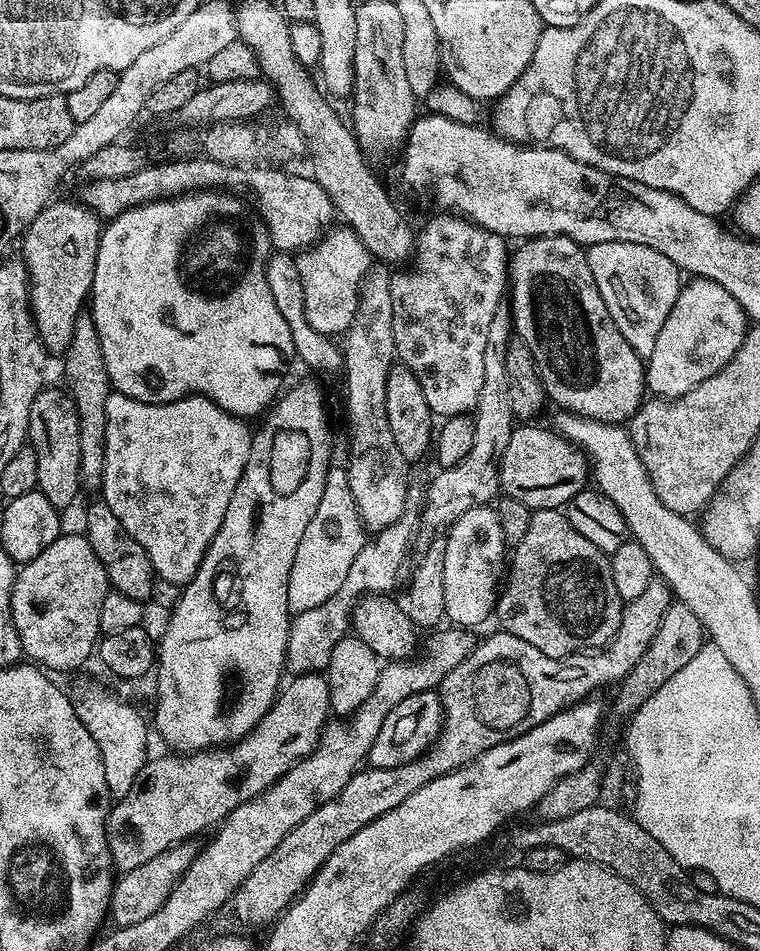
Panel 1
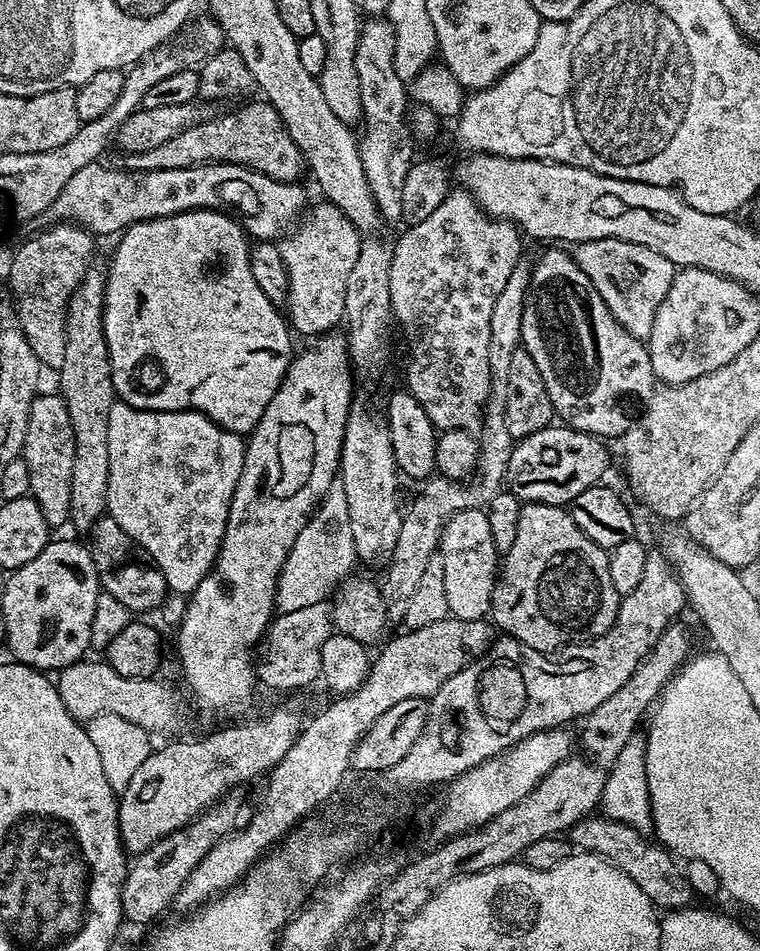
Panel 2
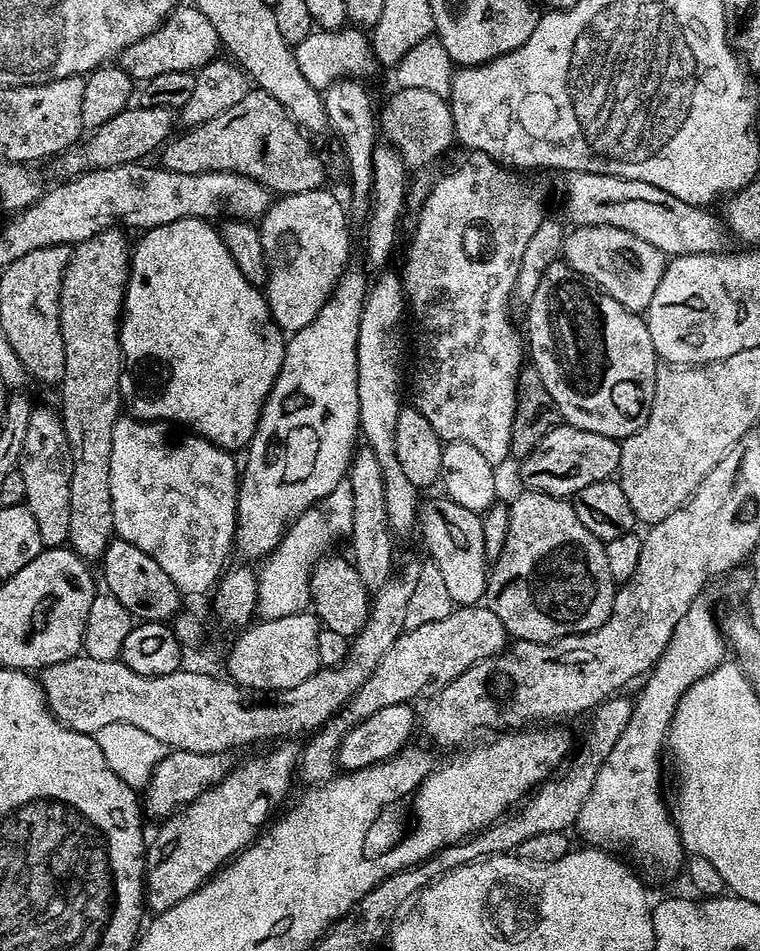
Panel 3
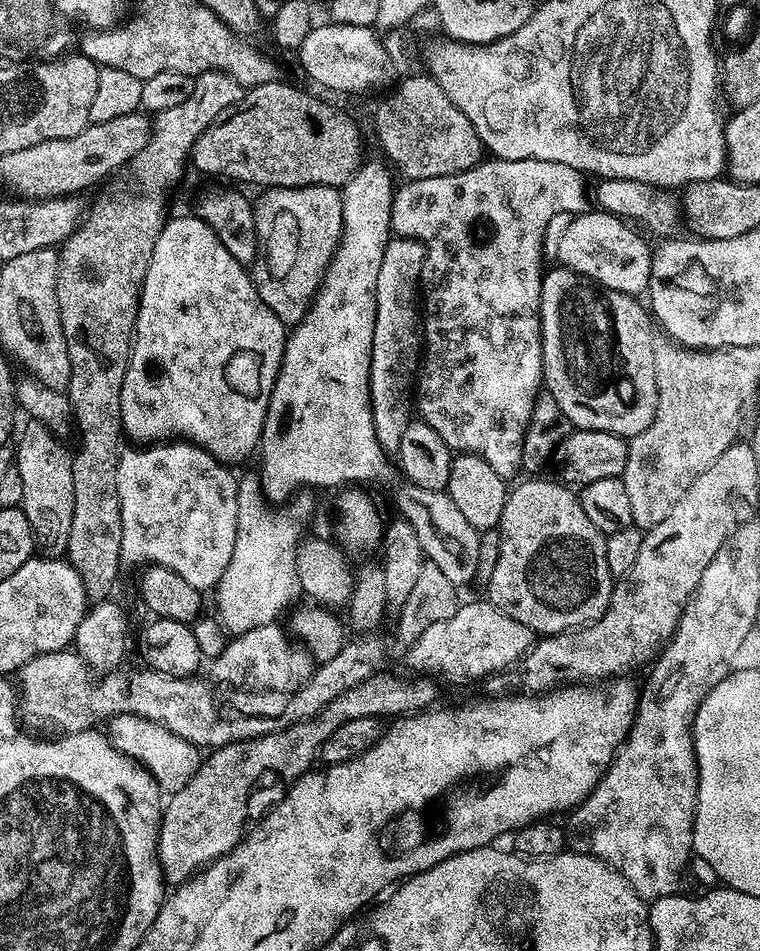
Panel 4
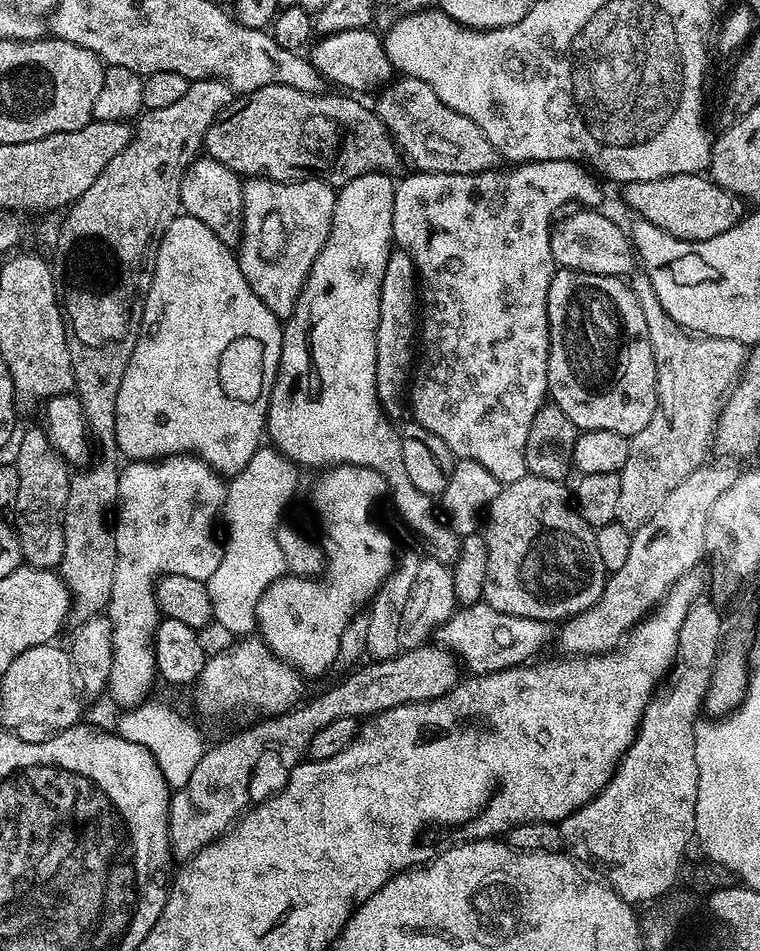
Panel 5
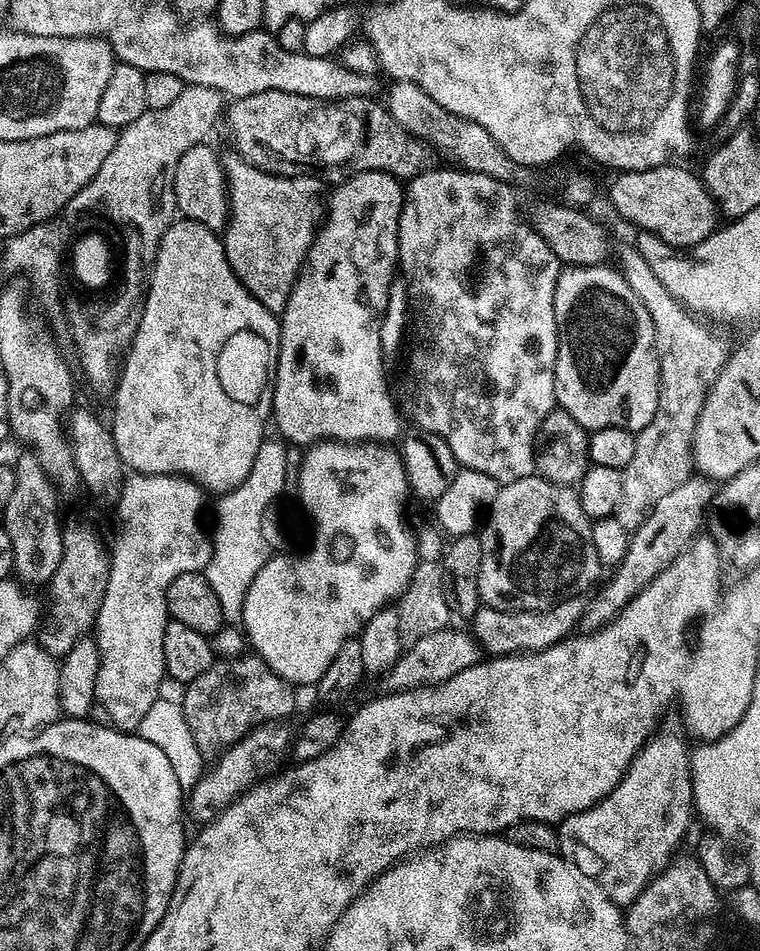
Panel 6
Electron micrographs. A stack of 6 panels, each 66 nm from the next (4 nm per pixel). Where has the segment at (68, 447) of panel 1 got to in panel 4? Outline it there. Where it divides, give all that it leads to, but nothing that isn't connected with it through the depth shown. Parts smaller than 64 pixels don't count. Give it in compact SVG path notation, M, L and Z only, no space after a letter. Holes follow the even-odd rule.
M29 419L27 423L21 432L19 429L18 439L15 441L16 452L14 448L14 467L22 477L20 508L30 522L37 549L45 557L60 558L67 553L70 542L70 518L74 506L73 453L67 452L64 449L65 441L55 436L39 420Z

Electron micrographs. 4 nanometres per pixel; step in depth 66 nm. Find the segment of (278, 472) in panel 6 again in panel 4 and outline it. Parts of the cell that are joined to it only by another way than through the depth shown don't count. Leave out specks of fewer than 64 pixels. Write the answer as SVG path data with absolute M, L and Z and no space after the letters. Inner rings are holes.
M243 476L239 479L236 489L236 534L234 550L230 562L220 580L215 581L216 612L219 623L228 634L249 632L261 624L273 623L274 618L300 594L300 587L295 568L296 547L307 535L307 528L316 514L316 502L309 493L295 498L294 502L283 512L282 519L268 516L268 506L262 496L259 480L254 476Z

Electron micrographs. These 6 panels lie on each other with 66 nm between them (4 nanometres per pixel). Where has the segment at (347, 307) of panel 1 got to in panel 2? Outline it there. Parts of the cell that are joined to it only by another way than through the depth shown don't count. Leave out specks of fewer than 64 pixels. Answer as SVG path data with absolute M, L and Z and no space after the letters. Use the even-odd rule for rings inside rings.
M313 203L312 216L305 215L278 244L288 271L286 319L293 333L311 338L329 333L339 320L341 323L345 319L347 282L362 241L362 233L338 206L319 203Z

